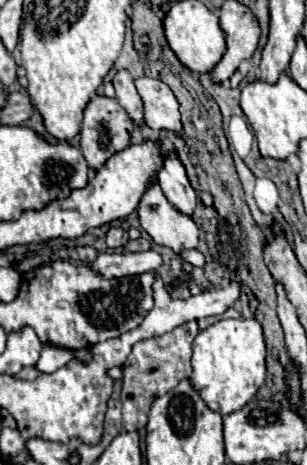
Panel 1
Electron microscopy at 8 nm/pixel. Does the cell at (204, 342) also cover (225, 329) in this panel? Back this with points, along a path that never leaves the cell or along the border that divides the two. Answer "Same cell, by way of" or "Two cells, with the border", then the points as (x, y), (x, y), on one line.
Same cell, by way of (206, 345)

